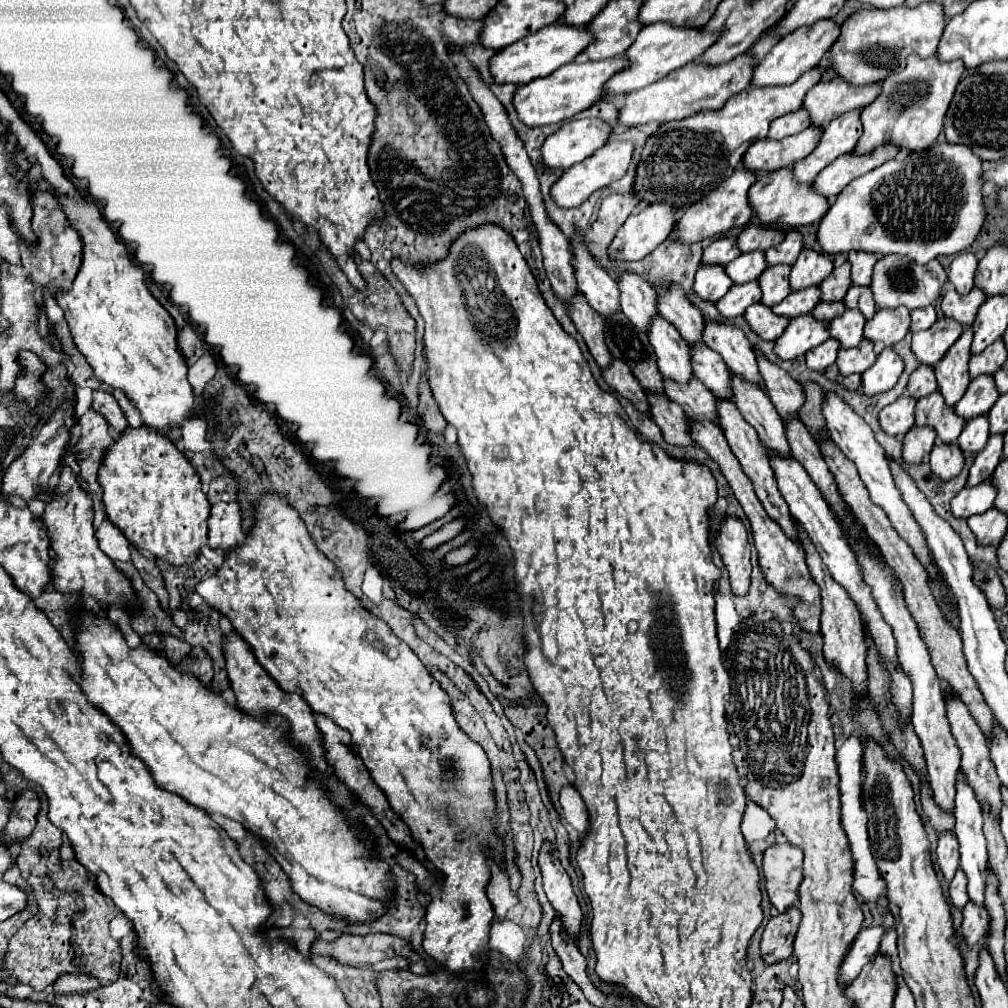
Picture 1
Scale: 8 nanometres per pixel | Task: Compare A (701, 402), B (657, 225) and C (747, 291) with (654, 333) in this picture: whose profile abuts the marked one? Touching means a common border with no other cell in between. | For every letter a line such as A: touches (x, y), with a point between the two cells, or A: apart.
A: touches (676, 382)
B: apart
C: apart

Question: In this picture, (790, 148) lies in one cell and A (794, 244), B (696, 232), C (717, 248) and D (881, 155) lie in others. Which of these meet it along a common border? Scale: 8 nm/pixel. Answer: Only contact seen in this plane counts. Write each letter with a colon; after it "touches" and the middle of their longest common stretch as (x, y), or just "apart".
A: apart
B: touches (750, 168)
C: apart
D: apart

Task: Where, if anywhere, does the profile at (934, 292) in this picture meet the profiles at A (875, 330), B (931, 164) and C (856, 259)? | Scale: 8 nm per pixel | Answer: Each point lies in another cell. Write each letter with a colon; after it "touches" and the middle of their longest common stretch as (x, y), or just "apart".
A: touches (895, 307)
B: touches (908, 258)
C: touches (872, 271)

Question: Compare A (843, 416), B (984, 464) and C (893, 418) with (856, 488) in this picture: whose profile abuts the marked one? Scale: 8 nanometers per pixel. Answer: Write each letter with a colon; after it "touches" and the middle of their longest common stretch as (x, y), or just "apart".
A: touches (877, 504)
B: apart
C: apart

